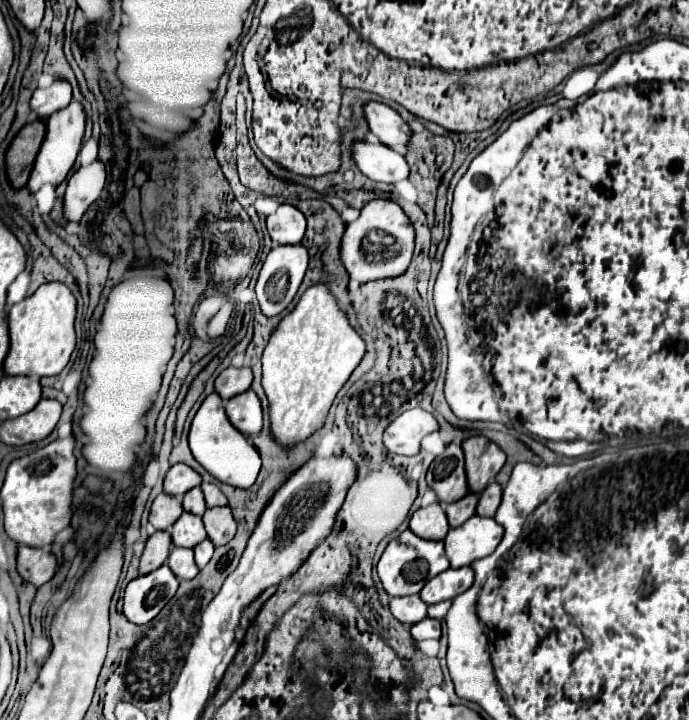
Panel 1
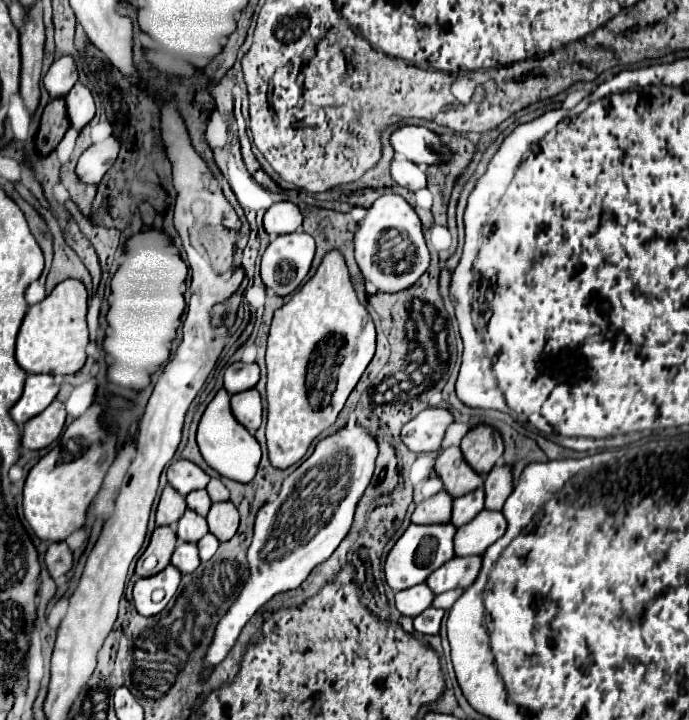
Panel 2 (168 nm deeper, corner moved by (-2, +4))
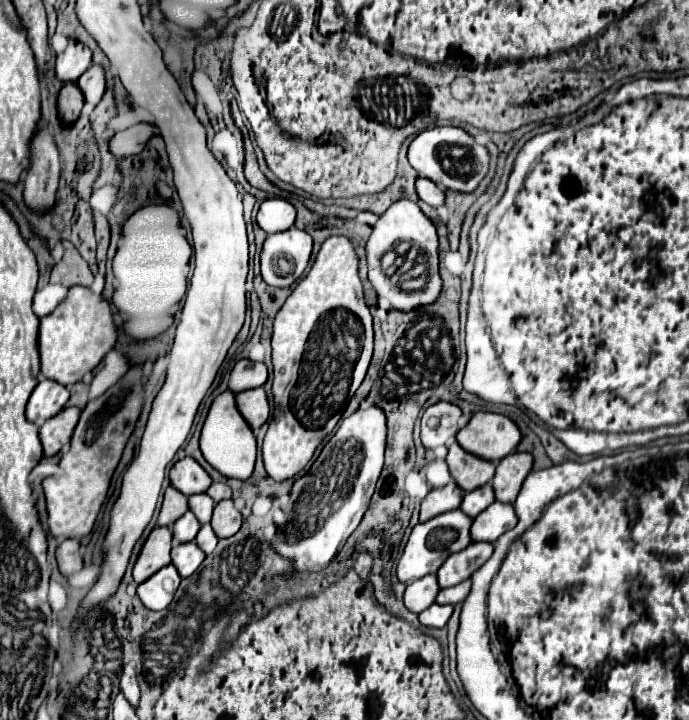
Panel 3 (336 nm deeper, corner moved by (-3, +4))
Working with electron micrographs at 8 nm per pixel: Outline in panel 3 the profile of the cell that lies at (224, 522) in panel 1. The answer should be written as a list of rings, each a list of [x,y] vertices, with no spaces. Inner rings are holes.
[[[228,499],[228,501],[220,501],[214,509],[214,515],[212,515],[212,529],[214,533],[224,539],[224,537],[232,537],[240,531],[240,523],[242,523],[242,515],[240,511],[234,507],[234,503]]]

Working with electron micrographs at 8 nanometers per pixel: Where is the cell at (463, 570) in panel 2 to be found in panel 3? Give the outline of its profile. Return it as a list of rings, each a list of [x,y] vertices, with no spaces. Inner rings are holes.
[[[472,543],[464,551],[452,553],[436,573],[440,587],[454,587],[470,579],[470,575],[492,557],[492,551],[492,543]]]

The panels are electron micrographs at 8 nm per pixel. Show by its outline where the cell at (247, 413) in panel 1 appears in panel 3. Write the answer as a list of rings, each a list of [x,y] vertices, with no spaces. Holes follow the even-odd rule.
[[[262,387],[238,393],[236,405],[238,405],[238,411],[242,413],[242,417],[248,421],[248,425],[254,431],[258,431],[266,423],[266,419],[268,419],[268,399],[266,399],[266,393],[264,393]]]

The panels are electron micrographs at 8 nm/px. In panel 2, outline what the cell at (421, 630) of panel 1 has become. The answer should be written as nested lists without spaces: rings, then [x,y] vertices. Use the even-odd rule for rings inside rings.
[[[429,607],[427,611],[423,611],[421,615],[415,617],[415,629],[417,629],[419,633],[435,635],[435,633],[439,633],[439,627],[441,627],[441,619],[443,619],[443,615],[445,615],[443,609]]]

